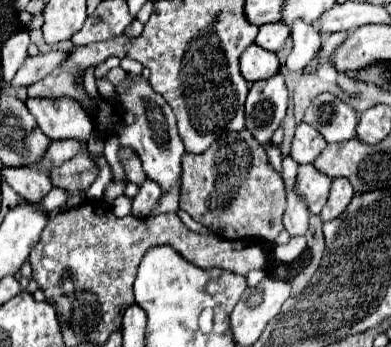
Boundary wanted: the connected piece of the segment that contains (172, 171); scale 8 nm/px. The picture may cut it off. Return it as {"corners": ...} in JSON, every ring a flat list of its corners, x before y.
{"corners":[[114,68,106,74,106,80,114,88,118,88,124,82,130,82,126,92,118,94,118,104,122,106,124,114,134,116,134,124,126,126,118,138,124,146,130,146,136,150,148,178,156,180,162,186,162,192,168,192,176,184,176,180,180,178,180,172,182,172,180,160,184,156,184,146,182,146,182,140,180,140,178,130,176,130,176,118,174,118,172,108,166,104,166,100,158,92,152,90,152,86,148,84,148,80,144,76,130,76,122,68]]}

